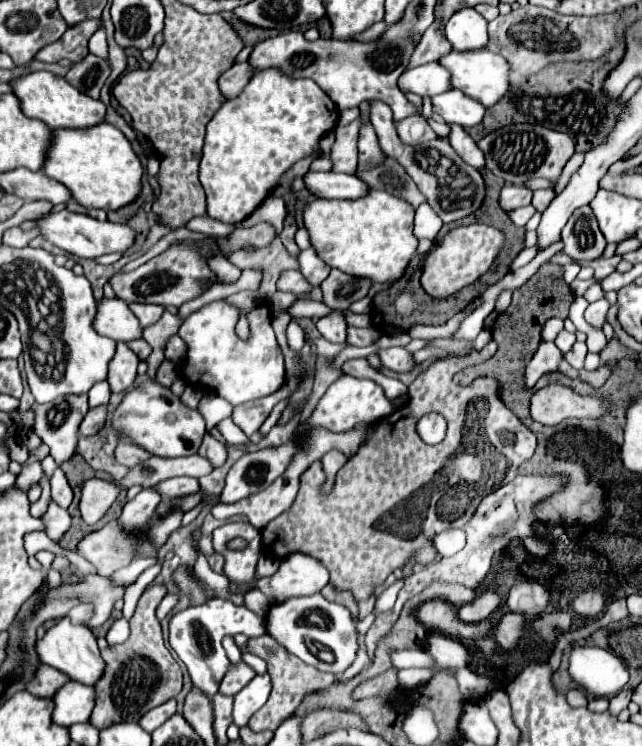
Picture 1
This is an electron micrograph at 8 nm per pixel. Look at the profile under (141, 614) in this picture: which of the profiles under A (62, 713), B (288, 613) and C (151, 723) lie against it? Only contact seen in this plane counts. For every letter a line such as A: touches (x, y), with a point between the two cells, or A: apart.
A: touches (94, 704)
B: apart
C: touches (154, 707)

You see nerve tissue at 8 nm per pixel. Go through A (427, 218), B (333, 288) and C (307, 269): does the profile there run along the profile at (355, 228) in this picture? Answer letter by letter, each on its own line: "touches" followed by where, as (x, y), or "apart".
A: touches (413, 226)
B: touches (353, 275)
C: touches (320, 257)

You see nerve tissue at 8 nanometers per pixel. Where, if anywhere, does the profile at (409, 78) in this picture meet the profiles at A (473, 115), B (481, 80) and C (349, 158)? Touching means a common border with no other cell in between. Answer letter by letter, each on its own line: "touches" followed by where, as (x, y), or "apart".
A: touches (441, 92)
B: touches (447, 71)
C: apart

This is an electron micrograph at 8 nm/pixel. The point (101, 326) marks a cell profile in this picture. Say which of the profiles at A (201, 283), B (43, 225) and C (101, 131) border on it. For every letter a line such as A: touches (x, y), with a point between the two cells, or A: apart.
A: touches (121, 298)
B: apart
C: apart

